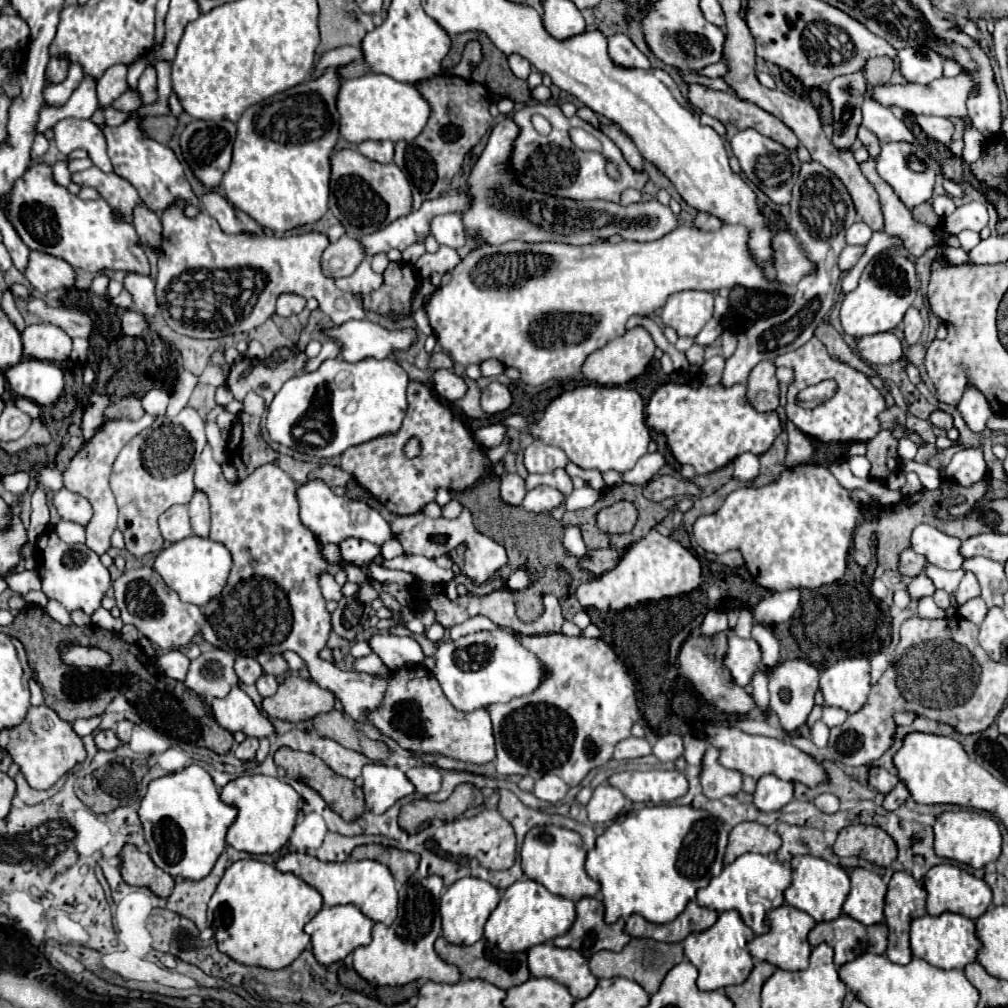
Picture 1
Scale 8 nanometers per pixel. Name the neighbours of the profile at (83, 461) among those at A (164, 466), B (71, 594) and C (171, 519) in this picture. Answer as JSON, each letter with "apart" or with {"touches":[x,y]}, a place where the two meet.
{"A":{"touches":[111,472]},"B":{"touches":[92,549]},"C":"apart"}

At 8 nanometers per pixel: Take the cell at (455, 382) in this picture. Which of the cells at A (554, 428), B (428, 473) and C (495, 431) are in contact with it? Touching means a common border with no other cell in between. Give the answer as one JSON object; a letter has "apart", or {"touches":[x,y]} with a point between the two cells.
{"A":"apart","B":{"touches":[440,397]},"C":"apart"}

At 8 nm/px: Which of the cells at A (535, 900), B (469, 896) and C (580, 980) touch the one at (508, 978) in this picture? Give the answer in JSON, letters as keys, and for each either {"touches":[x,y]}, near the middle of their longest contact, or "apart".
{"A":{"touches":[500,949]},"B":{"touches":[460,944]},"C":{"touches":[527,964]}}

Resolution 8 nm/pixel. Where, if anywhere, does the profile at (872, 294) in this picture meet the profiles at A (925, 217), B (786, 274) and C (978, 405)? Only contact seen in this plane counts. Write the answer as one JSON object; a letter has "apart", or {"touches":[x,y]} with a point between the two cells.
{"A":"apart","B":"apart","C":"apart"}

